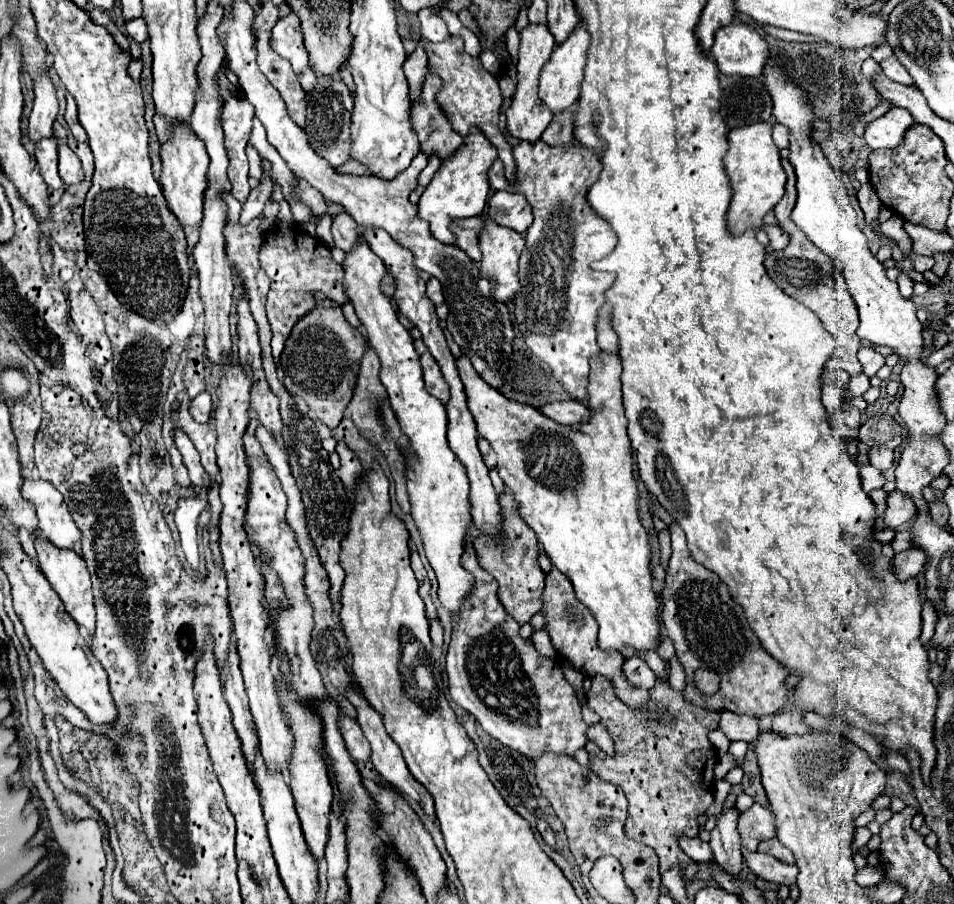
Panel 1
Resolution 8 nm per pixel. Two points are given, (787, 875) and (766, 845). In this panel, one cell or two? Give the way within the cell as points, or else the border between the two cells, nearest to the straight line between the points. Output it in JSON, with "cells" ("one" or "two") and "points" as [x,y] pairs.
{"cells":"two","points":[[757,850],[759,850],[759,852],[764,852],[765,854],[771,854],[771,856],[774,856],[777,860],[780,860],[785,864],[796,865]]}

